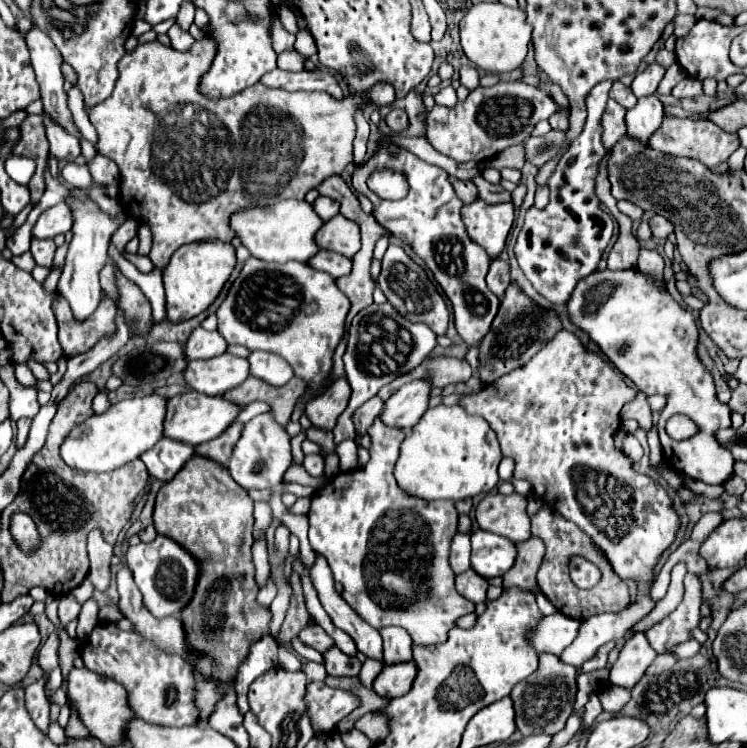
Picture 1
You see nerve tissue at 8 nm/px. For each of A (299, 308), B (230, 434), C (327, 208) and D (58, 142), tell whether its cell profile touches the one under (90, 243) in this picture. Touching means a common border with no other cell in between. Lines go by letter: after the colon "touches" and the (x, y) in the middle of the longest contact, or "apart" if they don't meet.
A: apart
B: apart
C: apart
D: apart

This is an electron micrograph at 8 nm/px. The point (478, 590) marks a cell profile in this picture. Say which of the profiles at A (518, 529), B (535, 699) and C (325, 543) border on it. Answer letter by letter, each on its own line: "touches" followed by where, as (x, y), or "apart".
A: apart
B: apart
C: touches (460, 593)

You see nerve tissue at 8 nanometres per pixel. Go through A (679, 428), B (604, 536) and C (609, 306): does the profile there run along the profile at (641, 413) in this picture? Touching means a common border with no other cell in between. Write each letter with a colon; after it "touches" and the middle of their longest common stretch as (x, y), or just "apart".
A: apart
B: touches (626, 403)
C: touches (643, 392)

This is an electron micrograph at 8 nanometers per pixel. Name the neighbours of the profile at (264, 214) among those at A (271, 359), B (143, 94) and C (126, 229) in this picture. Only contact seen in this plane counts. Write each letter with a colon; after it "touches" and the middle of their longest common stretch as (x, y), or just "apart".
A: apart
B: touches (258, 206)
C: apart

